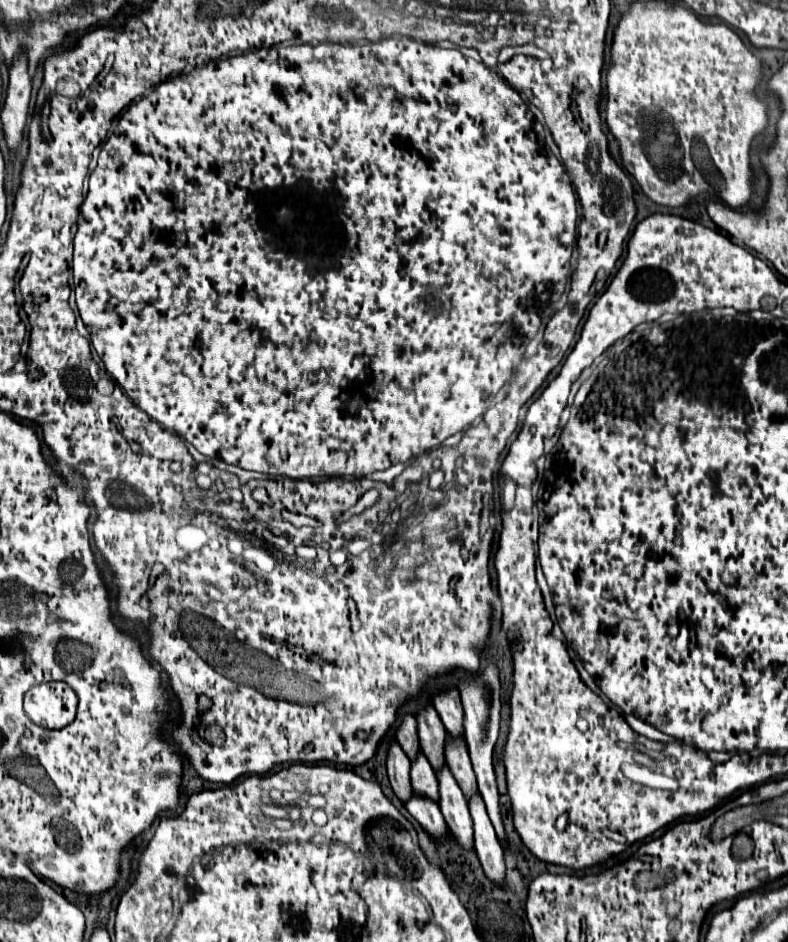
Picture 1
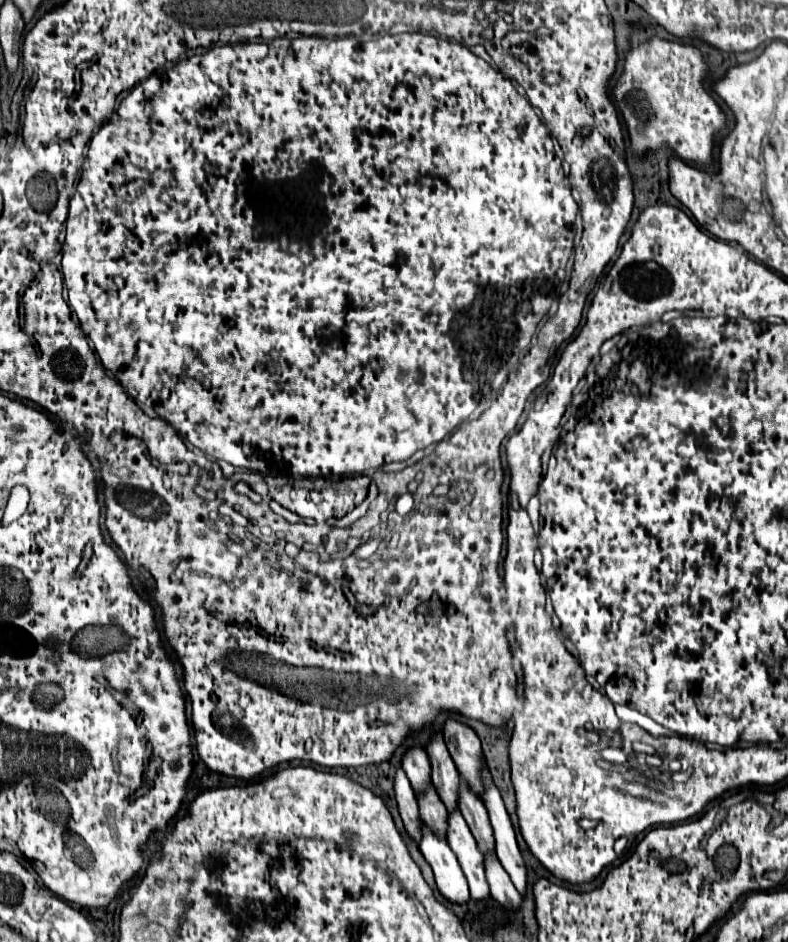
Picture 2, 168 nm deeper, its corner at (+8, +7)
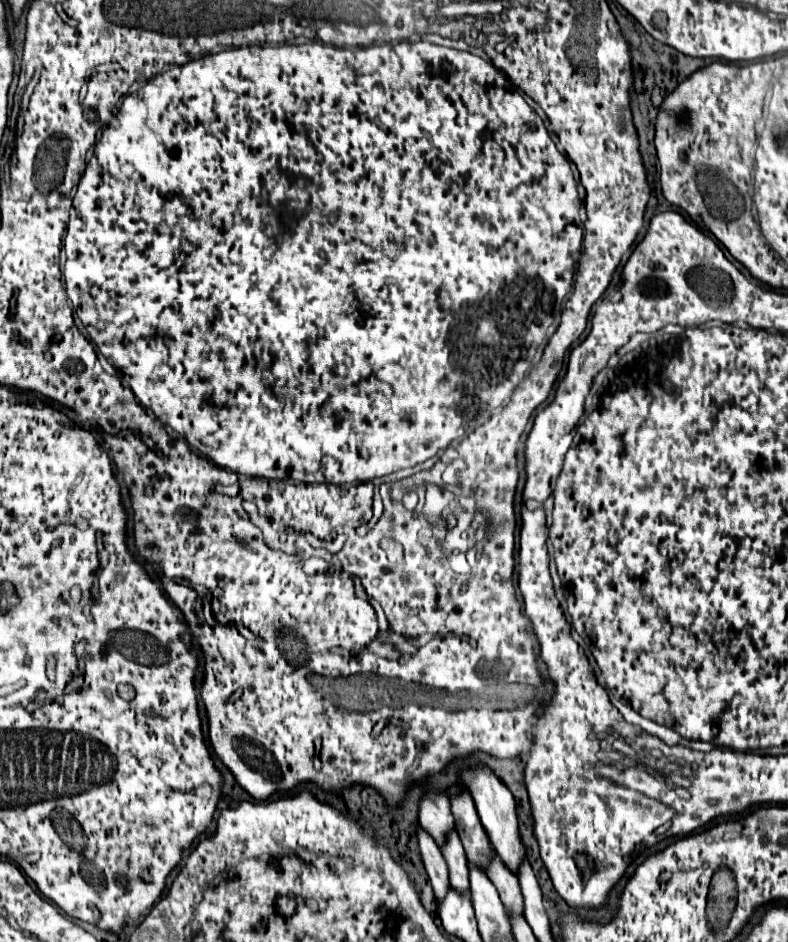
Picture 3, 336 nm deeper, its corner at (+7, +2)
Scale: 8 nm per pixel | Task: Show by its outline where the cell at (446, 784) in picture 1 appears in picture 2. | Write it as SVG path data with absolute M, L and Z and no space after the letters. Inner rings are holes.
M459 811L449 815L449 831L447 831L447 841L457 855L463 873L469 881L471 889L471 899L475 901L487 901L491 897L487 889L487 877L483 873L483 855L477 849L477 843Z

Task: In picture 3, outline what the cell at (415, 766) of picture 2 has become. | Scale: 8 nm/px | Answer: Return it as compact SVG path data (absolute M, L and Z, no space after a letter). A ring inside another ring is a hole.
M426 792L420 800L418 822L420 826L424 826L424 830L428 830L428 834L432 834L436 844L440 844L440 834L454 828L448 796L444 792Z

